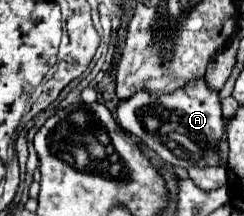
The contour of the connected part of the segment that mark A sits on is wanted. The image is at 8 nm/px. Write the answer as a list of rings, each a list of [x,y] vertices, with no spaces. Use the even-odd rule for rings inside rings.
[[[204,78],[188,82],[174,94],[154,96],[146,90],[132,94],[122,100],[116,108],[118,124],[132,136],[138,136],[148,148],[152,148],[160,158],[178,168],[194,166],[220,166],[216,146],[224,132],[222,110],[218,92],[212,90]]]

